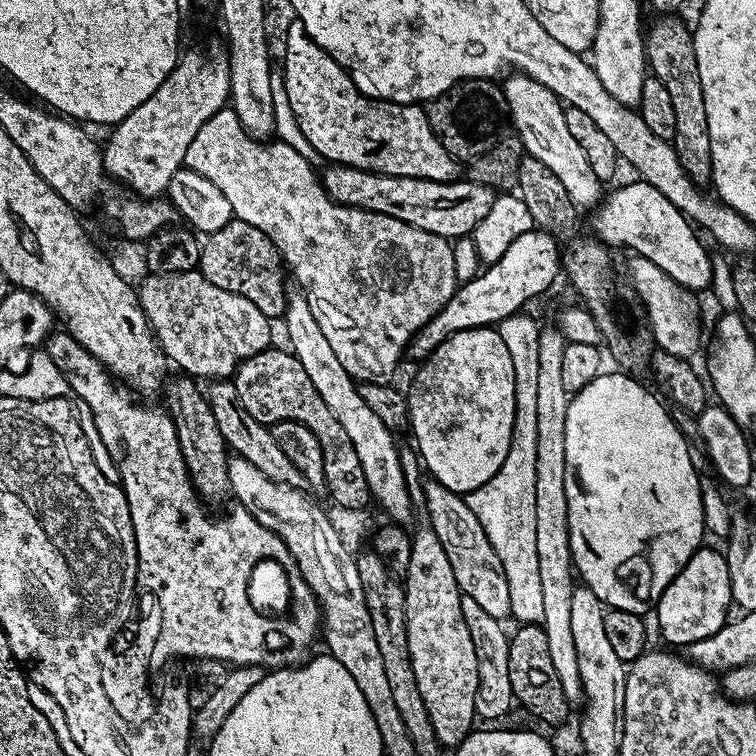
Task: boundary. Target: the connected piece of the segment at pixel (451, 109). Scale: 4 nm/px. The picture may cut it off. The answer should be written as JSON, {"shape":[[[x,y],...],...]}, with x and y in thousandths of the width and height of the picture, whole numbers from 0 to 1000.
{"shape":[[[655,104],[607,106],[573,132],[565,134],[563,147],[569,172],[585,188],[585,193],[604,214],[618,214],[643,204],[648,193],[653,193],[673,163],[672,136],[667,128],[667,118]]]}

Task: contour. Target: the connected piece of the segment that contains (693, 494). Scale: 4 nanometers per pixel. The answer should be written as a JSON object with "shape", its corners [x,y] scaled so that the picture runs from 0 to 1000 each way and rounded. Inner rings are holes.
{"shape":[[[796,495],[791,500],[786,500],[786,505],[780,505],[780,511],[775,511],[769,519],[761,520],[751,530],[751,546],[749,548],[749,669],[751,671],[751,689],[754,690],[754,728],[757,729],[757,750],[770,766],[771,776],[779,778],[780,782],[788,787],[795,796],[795,800],[804,804],[816,804],[817,807],[833,807],[835,810],[844,810],[848,812],[856,811],[864,803],[877,782],[886,775],[888,767],[898,758],[899,754],[909,746],[909,741],[929,724],[926,713],[934,709],[934,700],[931,696],[931,681],[929,680],[929,651],[926,649],[927,631],[921,630],[922,615],[913,606],[910,599],[910,585],[906,582],[905,575],[897,569],[897,563],[889,556],[889,546],[881,538],[873,536],[874,525],[866,517],[856,519],[849,509],[845,508],[845,501],[837,500],[831,495],[813,495],[815,497],[804,497]]]}

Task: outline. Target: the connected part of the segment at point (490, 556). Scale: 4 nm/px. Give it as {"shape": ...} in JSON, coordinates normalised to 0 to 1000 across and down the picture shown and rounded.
{"shape":[[[566,632],[561,635],[558,672],[560,676],[566,676],[565,692],[570,693],[574,706],[579,706],[579,717],[585,717],[590,738],[595,738],[595,750],[601,754],[601,765],[610,784],[627,791],[627,796],[632,796],[632,802],[638,802],[638,807],[643,807],[648,817],[671,821],[677,815],[677,808],[669,754],[664,754],[664,738],[653,733],[653,722],[648,722],[648,712],[643,712],[638,690],[627,685],[627,675],[622,675],[618,660],[610,652],[585,643],[578,635]]]}

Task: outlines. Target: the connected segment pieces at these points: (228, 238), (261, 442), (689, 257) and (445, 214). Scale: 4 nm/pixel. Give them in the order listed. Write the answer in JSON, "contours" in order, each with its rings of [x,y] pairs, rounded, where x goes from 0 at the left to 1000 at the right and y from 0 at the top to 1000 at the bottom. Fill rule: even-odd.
{"contours":[[[[308,288],[299,299],[294,299],[294,304],[279,308],[269,319],[262,357],[272,369],[283,373],[283,378],[304,384],[304,389],[331,394],[331,399],[336,399],[347,415],[357,421],[374,419],[378,354],[360,316],[341,299],[331,299],[331,294]]],[[[306,501],[287,503],[276,507],[272,513],[275,536],[283,548],[283,558],[288,558],[288,569],[294,569],[294,579],[298,587],[311,602],[325,606],[331,616],[341,616],[352,632],[357,632],[365,640],[377,640],[384,646],[401,647],[403,635],[399,626],[389,616],[377,598],[362,585],[358,578],[357,565],[325,548],[325,537],[320,537],[320,526],[315,526],[315,516]]],[[[845,235],[837,239],[820,247],[806,261],[803,258],[795,266],[795,270],[784,279],[787,283],[780,294],[782,308],[803,327],[825,325],[836,329],[833,332],[840,337],[862,345],[901,381],[914,386],[935,385],[940,380],[946,348],[923,315],[925,308],[919,304],[915,294],[910,292],[901,279],[878,257],[872,255],[865,246],[860,246],[858,242]]],[[[435,216],[433,221],[426,228],[426,242],[437,263],[464,275],[479,275],[485,280],[526,288],[542,299],[553,299],[553,304],[563,304],[589,315],[618,313],[628,308],[632,294],[648,283],[648,272],[657,261],[652,250],[618,235],[603,235],[597,241],[560,238],[546,233],[485,228],[478,222],[464,222],[462,217]]]]}

